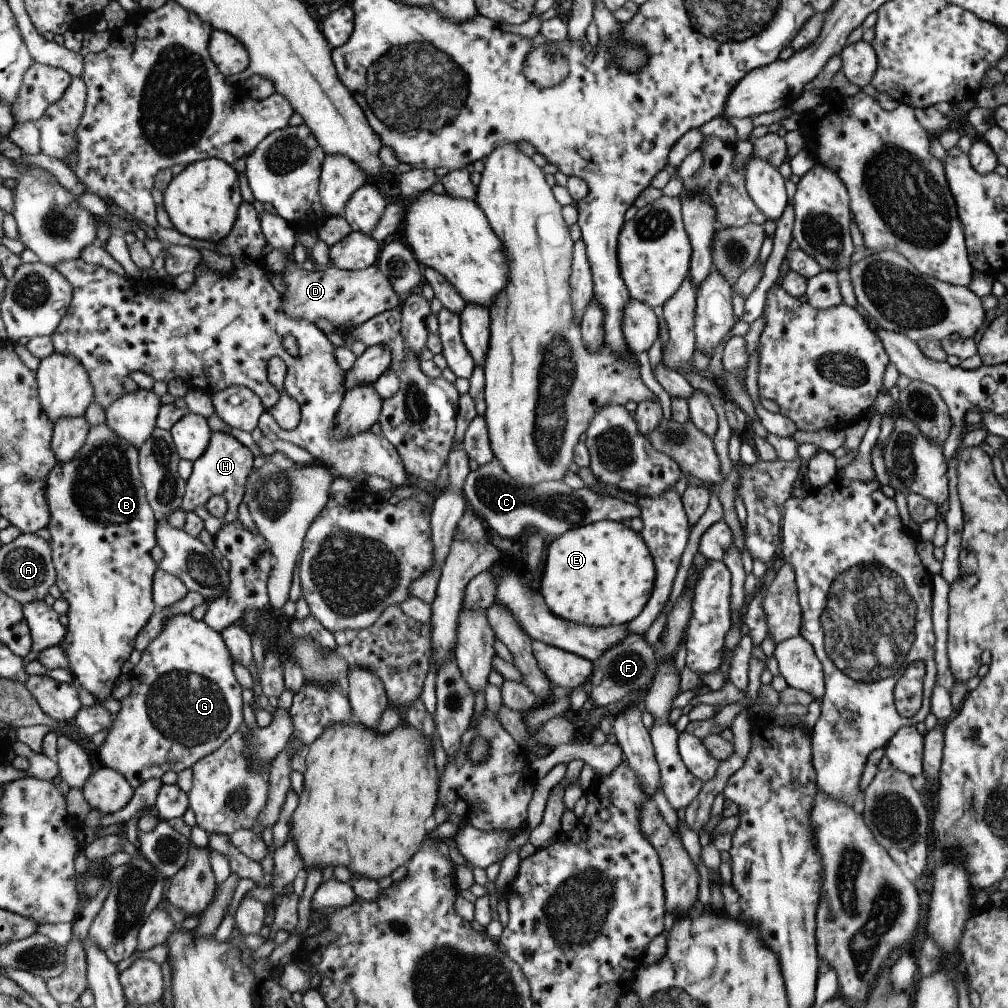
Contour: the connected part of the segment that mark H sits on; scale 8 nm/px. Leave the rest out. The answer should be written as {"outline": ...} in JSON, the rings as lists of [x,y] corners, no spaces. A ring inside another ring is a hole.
{"outline":[[[215,431],[213,434],[206,454],[193,463],[194,471],[187,483],[182,509],[186,513],[198,514],[202,518],[207,532],[215,538],[225,523],[235,522],[239,518],[239,506],[241,506],[241,502],[244,502],[246,482],[253,456],[251,456],[249,448],[245,444],[241,444],[237,438],[233,438],[231,434],[223,431]],[[217,494],[221,494],[227,500],[228,509],[224,516],[224,522],[215,518],[207,510],[207,502],[211,500],[211,496],[217,496]]]}

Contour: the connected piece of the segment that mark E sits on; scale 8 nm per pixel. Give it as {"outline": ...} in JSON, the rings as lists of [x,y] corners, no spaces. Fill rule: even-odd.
{"outline":[[[595,521],[593,524],[569,529],[548,539],[543,555],[545,561],[535,586],[549,612],[563,620],[588,627],[627,624],[643,610],[651,596],[655,578],[653,559],[639,533],[623,527],[618,521]]]}

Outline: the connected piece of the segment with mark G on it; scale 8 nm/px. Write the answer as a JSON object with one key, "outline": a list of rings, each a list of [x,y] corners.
{"outline":[[[179,613],[169,618],[163,627],[162,633],[142,652],[140,661],[134,665],[128,674],[131,692],[121,700],[122,707],[117,715],[116,721],[109,732],[107,732],[108,735],[106,736],[105,742],[98,750],[101,765],[104,766],[106,764],[108,767],[118,770],[129,780],[133,788],[139,788],[143,782],[147,782],[151,778],[161,778],[167,770],[183,772],[187,768],[192,768],[198,760],[219,750],[235,732],[241,730],[242,724],[245,723],[243,703],[244,687],[239,684],[239,680],[233,674],[233,668],[231,668],[233,662],[235,662],[233,654],[227,648],[223,635],[214,628],[211,628],[204,620],[197,620],[192,613]]]}

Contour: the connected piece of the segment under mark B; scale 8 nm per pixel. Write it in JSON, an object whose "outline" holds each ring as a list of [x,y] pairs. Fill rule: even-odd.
{"outline":[[[106,422],[93,425],[90,428],[88,437],[84,447],[77,452],[66,463],[57,463],[53,471],[50,472],[50,480],[48,483],[48,503],[50,504],[51,520],[48,524],[50,533],[50,543],[54,552],[54,565],[58,572],[57,585],[62,592],[62,596],[70,602],[70,611],[68,612],[68,626],[66,638],[60,644],[60,647],[66,652],[70,658],[70,670],[73,678],[79,682],[89,693],[91,693],[96,702],[102,704],[103,701],[115,696],[115,684],[119,684],[119,676],[123,664],[131,658],[131,652],[135,650],[135,641],[139,633],[150,622],[151,617],[156,614],[159,609],[154,599],[154,576],[159,570],[159,562],[152,556],[151,551],[158,544],[157,526],[159,516],[157,507],[150,505],[147,498],[146,488],[142,481],[142,472],[140,471],[140,449],[128,442],[122,436],[119,436]]]}

